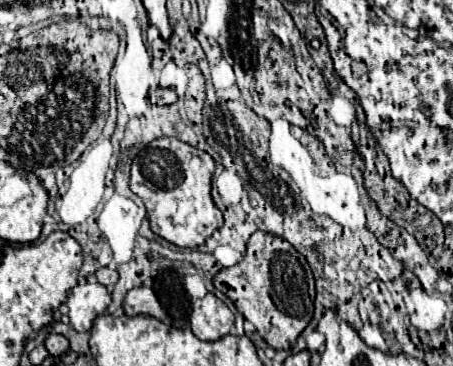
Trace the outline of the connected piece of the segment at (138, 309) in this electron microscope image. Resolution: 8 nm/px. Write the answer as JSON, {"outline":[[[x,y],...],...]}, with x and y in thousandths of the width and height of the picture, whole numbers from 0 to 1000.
{"outline":[[[298,784],[280,801],[276,811],[276,828],[272,828],[272,844],[280,861],[333,861],[351,877],[369,877],[369,855],[355,844],[351,833],[351,817],[342,811],[338,790],[329,784]]]}

